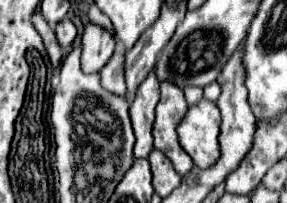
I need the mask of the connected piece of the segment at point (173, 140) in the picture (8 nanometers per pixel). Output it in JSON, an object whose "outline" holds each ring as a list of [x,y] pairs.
{"outline":[[[161,82],[161,100],[155,110],[155,124],[153,124],[153,138],[155,138],[155,148],[161,150],[171,162],[173,168],[185,176],[193,168],[191,156],[181,148],[175,128],[179,120],[187,112],[187,102],[183,88],[179,88],[173,82]]]}

